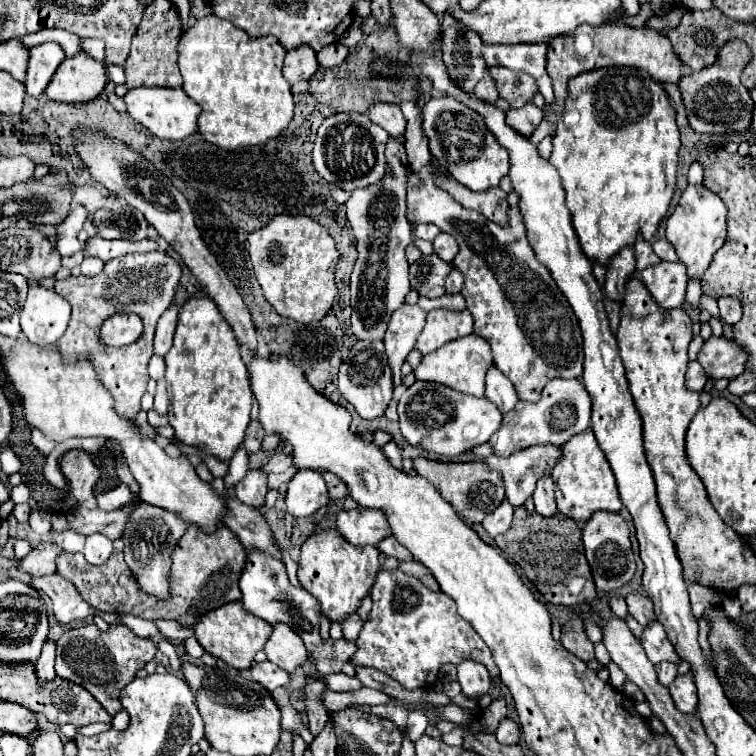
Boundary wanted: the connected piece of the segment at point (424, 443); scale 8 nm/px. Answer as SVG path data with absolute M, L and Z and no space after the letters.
M416 380L404 392L398 402L398 416L400 430L410 444L442 456L456 456L488 442L502 420L502 412L488 398L476 398L442 384L422 380Z

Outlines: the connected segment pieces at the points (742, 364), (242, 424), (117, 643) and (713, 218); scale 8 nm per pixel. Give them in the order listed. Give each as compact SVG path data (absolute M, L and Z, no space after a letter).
M710 336L698 354L698 362L706 370L708 378L732 380L746 370L748 352L732 338Z
M192 294L180 308L174 346L166 354L166 382L172 408L168 420L176 438L230 460L250 422L252 388L234 332L206 294L200 298Z
M86 624L82 628L66 630L56 642L56 674L86 688L106 712L114 716L120 706L122 688L156 656L156 650L158 648L150 638L138 638L122 624L110 624L106 632L98 630L96 624Z
M690 184L682 196L674 212L666 222L666 238L678 252L680 262L686 264L688 276L702 278L704 270L708 268L712 256L724 246L726 240L726 214L728 208L714 192L708 192L704 184Z

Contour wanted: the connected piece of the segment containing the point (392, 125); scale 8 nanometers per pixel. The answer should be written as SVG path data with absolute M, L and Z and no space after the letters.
M376 102L370 106L368 110L368 118L374 124L380 124L390 136L402 136L406 130L406 118L402 116L400 106L396 104L384 104L384 102Z

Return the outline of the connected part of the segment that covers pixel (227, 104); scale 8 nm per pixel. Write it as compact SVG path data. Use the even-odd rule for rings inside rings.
M208 14L190 26L178 44L184 92L202 106L200 134L226 150L264 144L276 138L294 116L294 100L282 74L284 46L278 40L250 38L234 24Z

